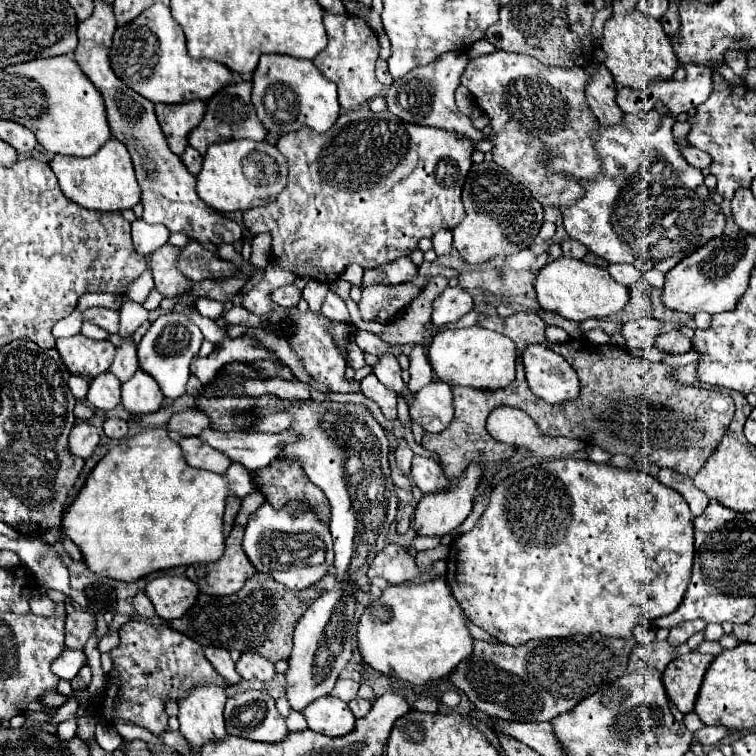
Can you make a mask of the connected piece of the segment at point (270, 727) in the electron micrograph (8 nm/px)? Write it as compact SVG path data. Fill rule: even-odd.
M264 691L236 693L226 701L224 709L228 735L250 741L274 743L288 735L284 719L278 715L274 699Z

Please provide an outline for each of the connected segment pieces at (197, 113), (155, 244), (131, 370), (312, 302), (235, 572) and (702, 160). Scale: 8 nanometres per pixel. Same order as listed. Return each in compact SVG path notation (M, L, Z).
M204 101L180 103L180 105L156 105L158 123L166 135L172 153L182 155L188 145L188 133L200 125L204 117Z
M136 219L132 223L132 241L134 249L140 255L152 255L156 249L160 249L168 241L170 231L162 225L150 225L142 219Z
M122 339L122 347L116 351L114 363L110 367L110 373L120 379L120 383L128 381L130 375L134 375L138 369L138 359L136 359L136 345L132 339Z
M308 281L306 283L306 287L302 289L302 297L310 305L310 311L320 313L322 299L326 297L326 291L328 291L328 285L326 283L318 283L318 281Z
M234 527L226 537L224 555L212 563L190 565L186 577L194 581L206 595L230 595L236 593L246 579L254 577L256 569L250 565L246 553L242 551L244 527Z
M692 145L680 147L680 153L682 153L682 157L684 157L692 167L698 167L698 169L706 169L706 167L710 167L710 163L712 163L712 159L710 159L708 153L704 153L704 151L700 151L700 149L692 147Z

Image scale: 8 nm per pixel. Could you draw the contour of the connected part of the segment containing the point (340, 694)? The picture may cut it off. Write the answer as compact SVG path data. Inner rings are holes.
M338 679L338 681L336 681L336 687L332 689L330 695L334 695L334 697L338 697L338 699L342 699L342 701L348 703L348 701L356 699L358 689L360 689L360 683L358 683L358 681L352 681L352 679Z

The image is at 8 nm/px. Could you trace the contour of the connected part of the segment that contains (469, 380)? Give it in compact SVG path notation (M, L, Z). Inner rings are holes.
M484 327L446 329L432 337L428 345L428 361L438 381L452 387L470 387L480 391L496 391L508 387L514 381L516 345L502 333L494 333Z

